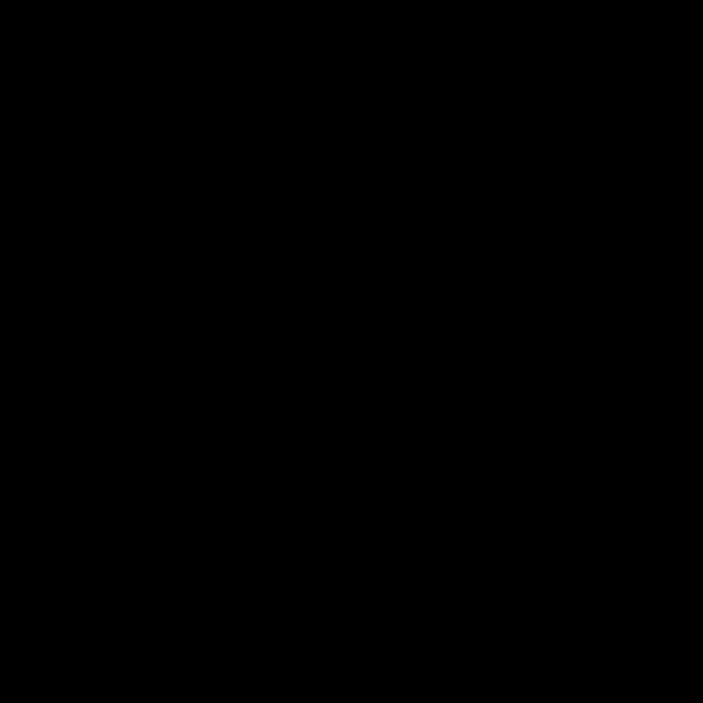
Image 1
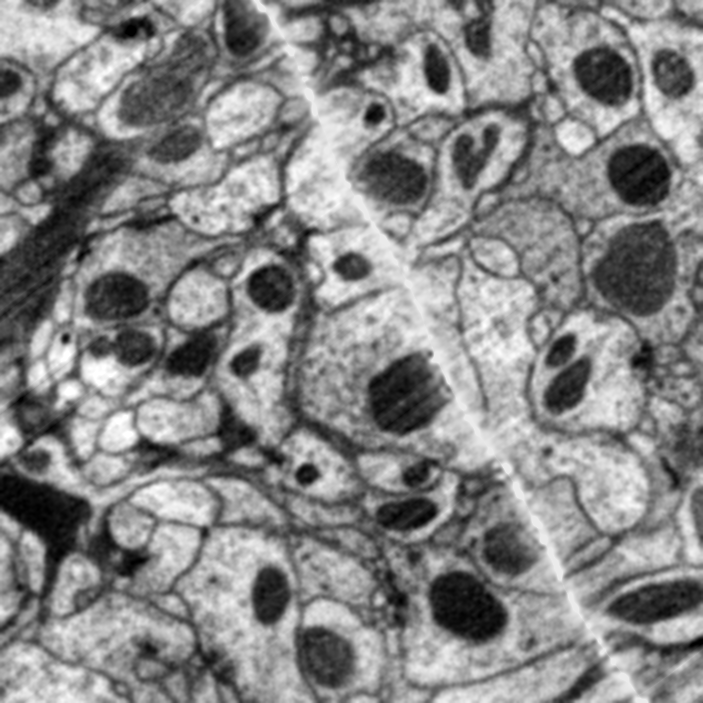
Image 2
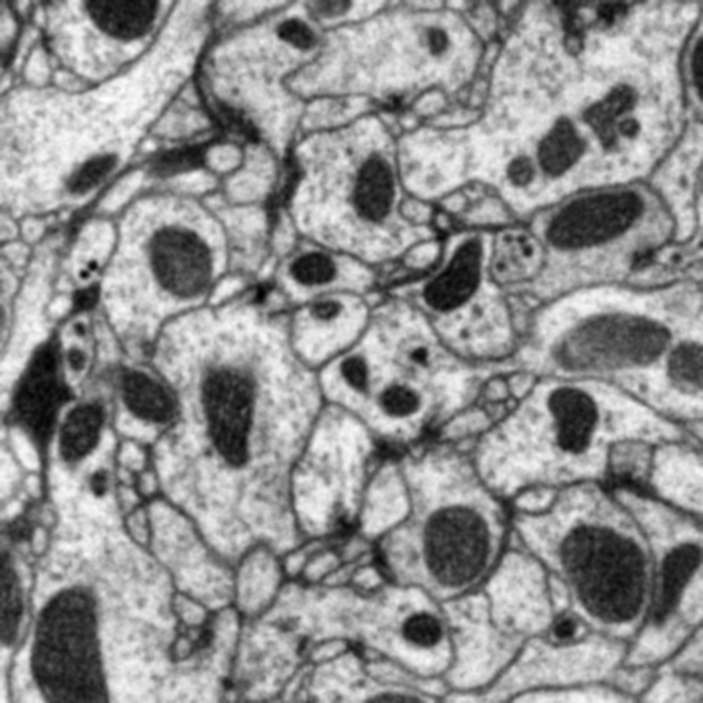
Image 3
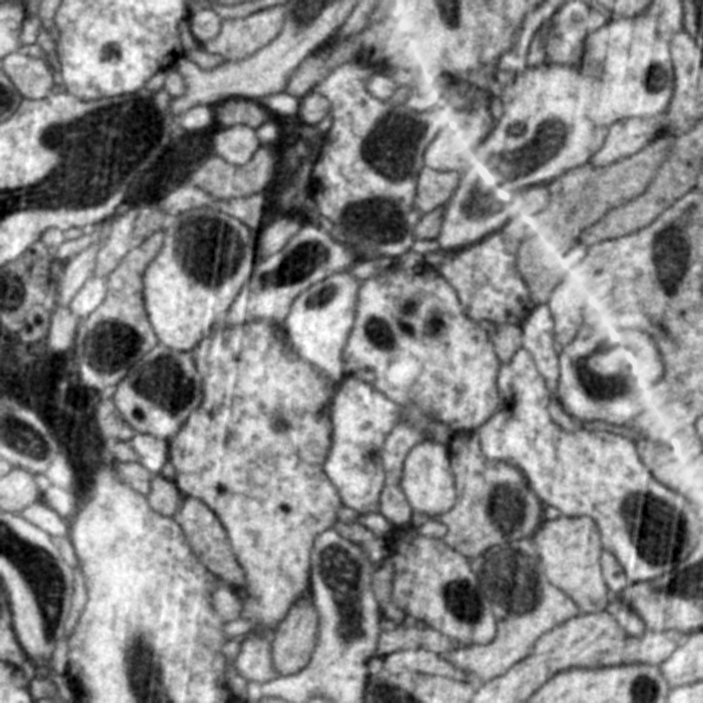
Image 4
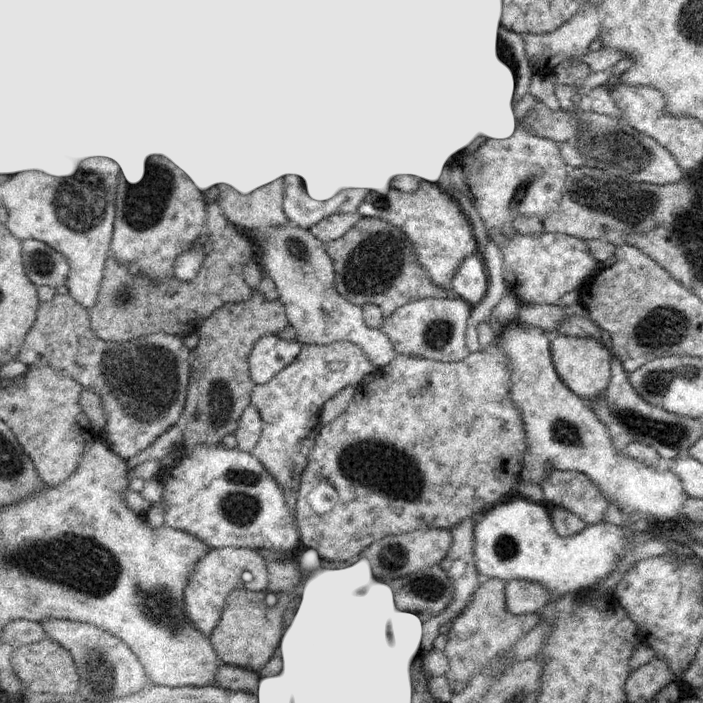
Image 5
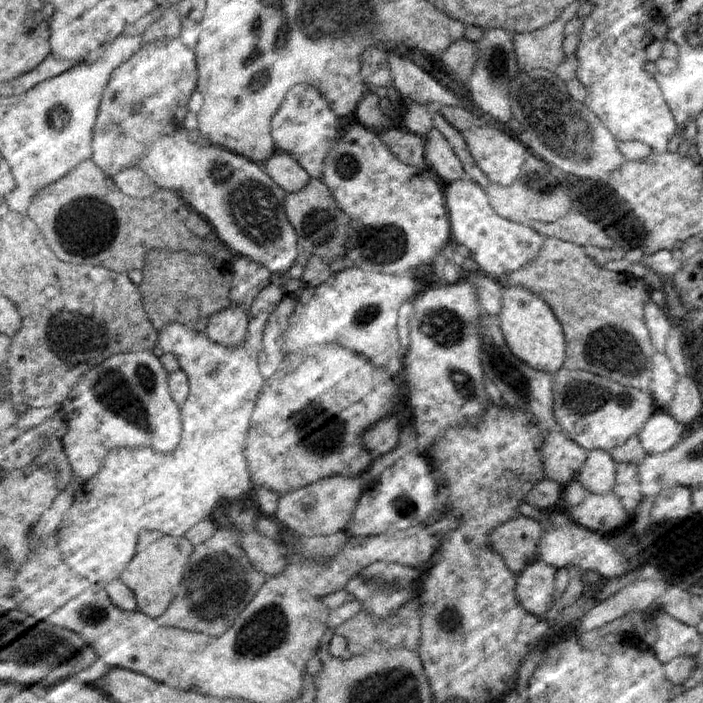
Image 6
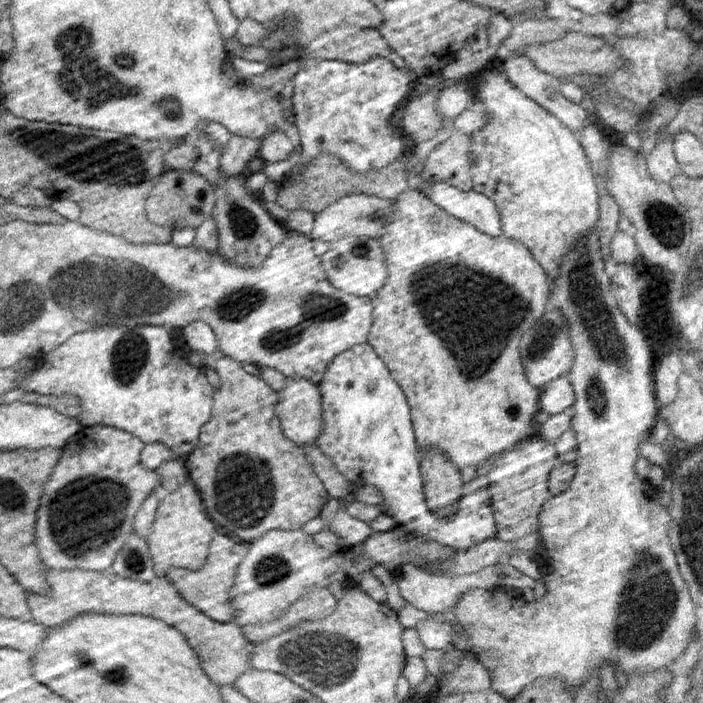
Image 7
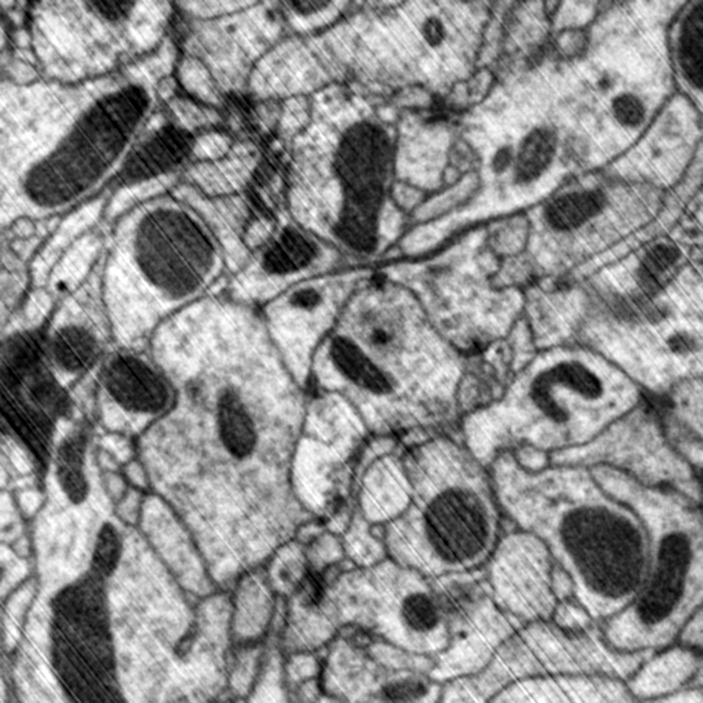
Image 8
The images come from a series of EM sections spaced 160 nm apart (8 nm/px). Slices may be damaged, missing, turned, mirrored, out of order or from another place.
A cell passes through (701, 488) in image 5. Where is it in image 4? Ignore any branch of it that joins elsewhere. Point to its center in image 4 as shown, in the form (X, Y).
(153, 452)

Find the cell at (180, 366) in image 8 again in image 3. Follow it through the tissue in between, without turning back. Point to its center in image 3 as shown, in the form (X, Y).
(248, 403)

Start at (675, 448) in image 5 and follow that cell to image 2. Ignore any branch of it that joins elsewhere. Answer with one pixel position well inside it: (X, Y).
(186, 366)

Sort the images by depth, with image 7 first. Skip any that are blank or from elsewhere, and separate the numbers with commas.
7, 3, 8, 4, 6, 2, 5

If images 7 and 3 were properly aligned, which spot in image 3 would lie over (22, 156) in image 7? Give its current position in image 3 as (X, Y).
(683, 212)

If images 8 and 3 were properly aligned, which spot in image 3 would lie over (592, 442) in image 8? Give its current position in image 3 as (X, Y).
(585, 467)

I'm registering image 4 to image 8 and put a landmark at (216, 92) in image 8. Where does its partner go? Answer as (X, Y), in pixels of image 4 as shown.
(243, 88)

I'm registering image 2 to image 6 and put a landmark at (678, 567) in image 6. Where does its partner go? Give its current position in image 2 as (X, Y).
(46, 519)

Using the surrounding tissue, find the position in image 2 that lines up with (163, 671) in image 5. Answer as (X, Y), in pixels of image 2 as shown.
(648, 551)

